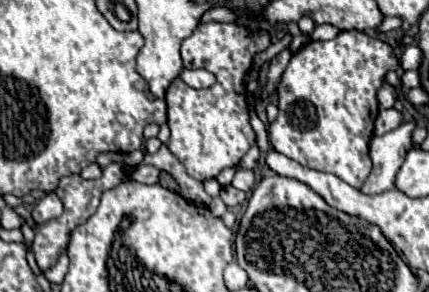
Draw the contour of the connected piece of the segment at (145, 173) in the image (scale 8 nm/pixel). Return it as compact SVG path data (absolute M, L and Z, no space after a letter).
M138 166L130 178L136 180L136 182L142 182L142 184L158 184L158 176L160 176L160 170L154 168L154 166Z

